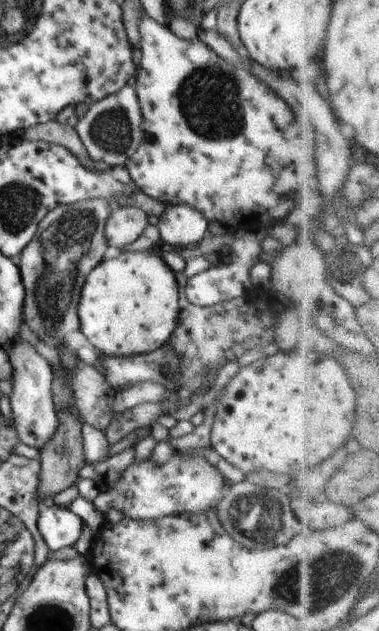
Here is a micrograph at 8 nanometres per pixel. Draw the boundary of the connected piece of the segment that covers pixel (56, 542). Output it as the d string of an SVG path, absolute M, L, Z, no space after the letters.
M39 505L38 529L51 552L73 547L79 540L83 521L74 512L59 505Z

